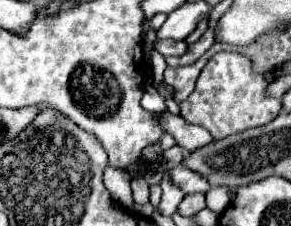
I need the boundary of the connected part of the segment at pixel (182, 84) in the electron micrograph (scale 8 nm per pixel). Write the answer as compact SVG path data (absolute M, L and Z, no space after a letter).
M214 43L211 48L206 51L206 54L204 54L198 62L194 62L190 68L166 68L164 80L166 80L168 86L174 88L174 100L176 100L178 104L184 102L184 100L190 96L190 92L194 90L194 84L196 84L196 80L198 80L200 70L204 68L204 64L206 64L214 54L219 52L219 45L221 45L221 43Z

